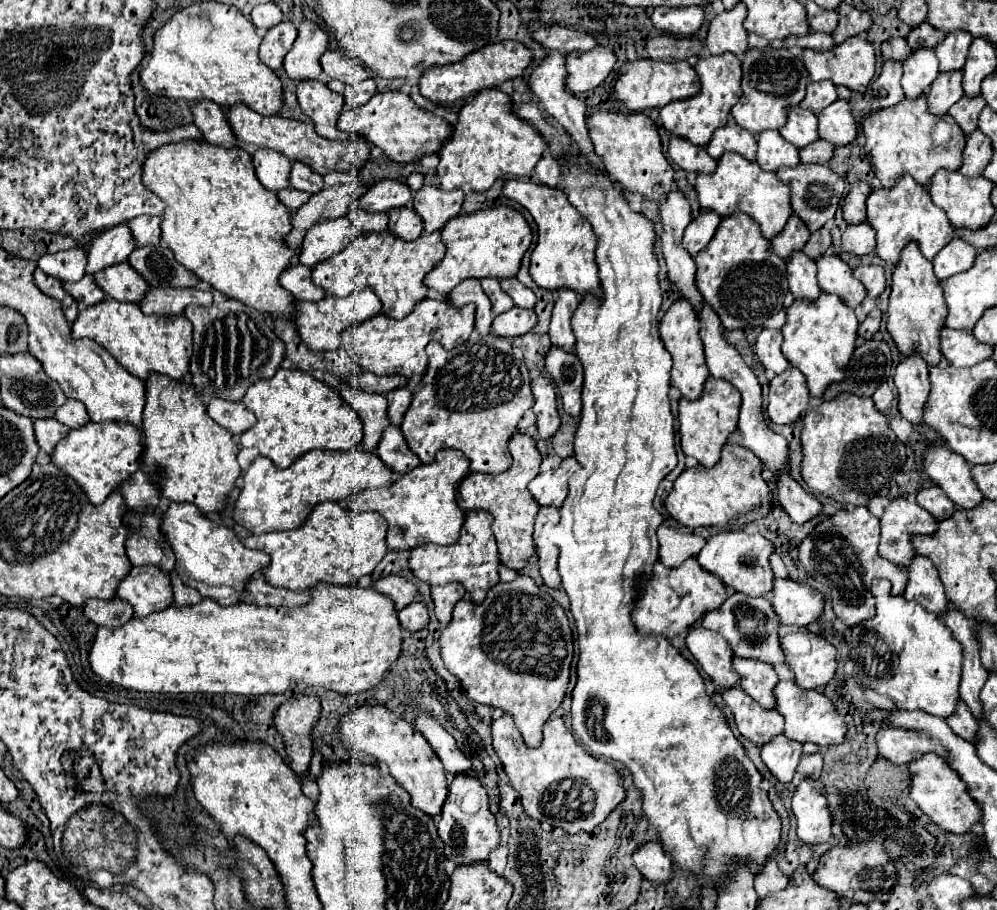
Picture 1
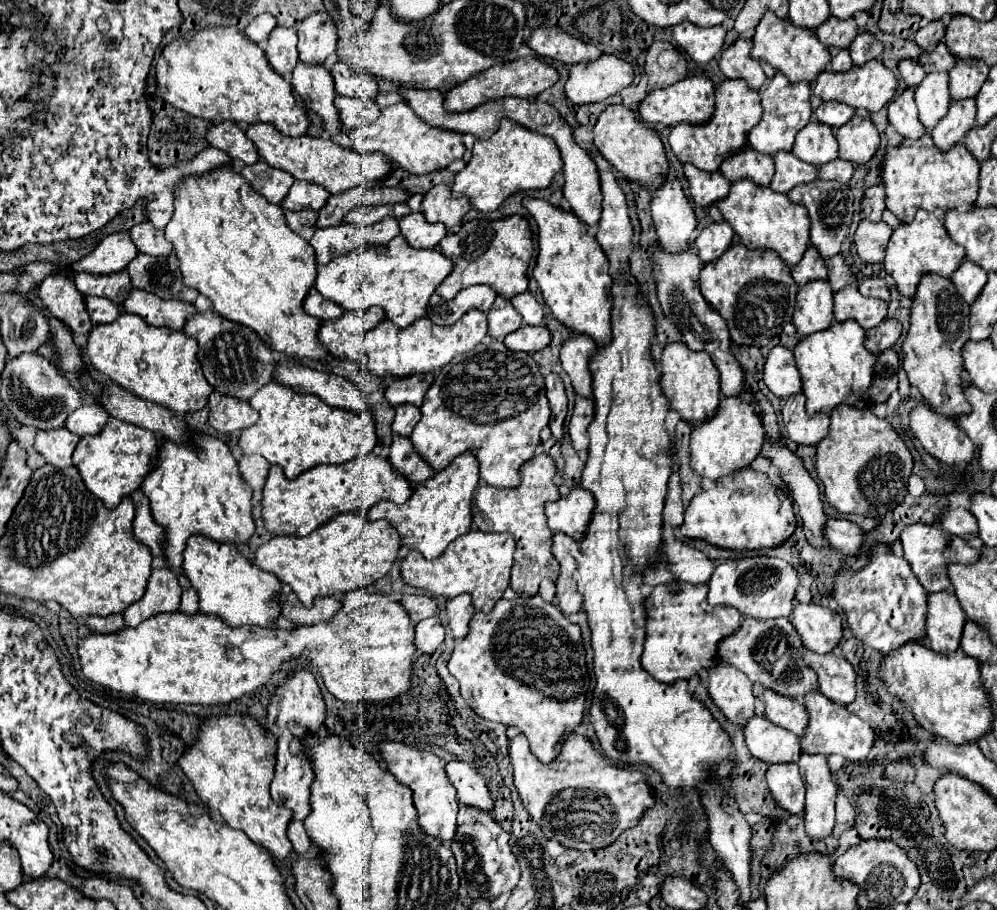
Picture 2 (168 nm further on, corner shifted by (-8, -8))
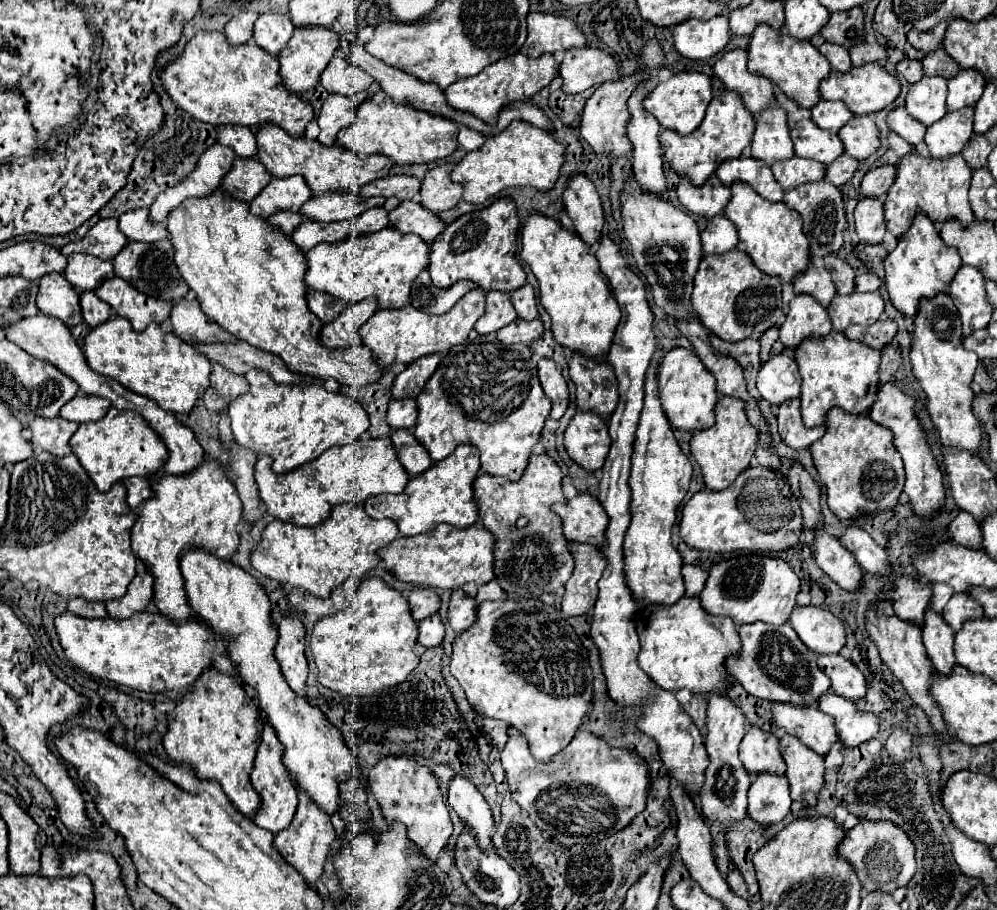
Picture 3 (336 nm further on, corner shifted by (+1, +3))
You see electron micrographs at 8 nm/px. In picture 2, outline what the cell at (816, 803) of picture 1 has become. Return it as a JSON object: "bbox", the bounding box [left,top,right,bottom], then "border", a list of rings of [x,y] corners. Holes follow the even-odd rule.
{"bbox":[798,753,838,839],"border":[[[802,753],[798,767],[806,783],[806,833],[814,839],[822,839],[834,829],[834,799],[838,787],[824,755]]]}

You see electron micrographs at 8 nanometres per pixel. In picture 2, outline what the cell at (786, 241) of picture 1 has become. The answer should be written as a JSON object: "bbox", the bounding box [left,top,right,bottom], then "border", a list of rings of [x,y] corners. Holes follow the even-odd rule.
{"bbox":[792,247,828,287],"border":[[[808,247],[808,251],[804,253],[804,259],[796,265],[796,269],[792,269],[792,277],[798,287],[804,287],[806,283],[816,281],[816,279],[828,279],[824,259],[816,255],[814,247]]]}

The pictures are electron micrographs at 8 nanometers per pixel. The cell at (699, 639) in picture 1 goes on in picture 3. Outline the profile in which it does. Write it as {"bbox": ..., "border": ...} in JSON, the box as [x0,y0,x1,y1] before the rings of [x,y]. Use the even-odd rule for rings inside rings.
{"bbox":[701,694,751,830],"border":[[[709,694],[707,706],[707,754],[709,766],[705,772],[705,784],[701,790],[703,816],[711,820],[713,830],[731,830],[733,822],[747,814],[747,790],[751,780],[743,764],[739,764],[739,744],[745,736],[745,714],[727,694]]]}

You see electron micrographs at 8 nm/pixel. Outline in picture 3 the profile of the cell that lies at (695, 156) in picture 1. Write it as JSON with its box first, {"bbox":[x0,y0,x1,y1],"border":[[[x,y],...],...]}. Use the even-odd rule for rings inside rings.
{"bbox":[677,176,731,218],"border":[[[681,176],[681,182],[677,186],[677,196],[687,210],[699,216],[711,218],[723,212],[731,192],[729,192],[729,186],[721,184],[719,178],[715,176],[701,186],[693,186],[691,180],[687,180],[687,176]]]}

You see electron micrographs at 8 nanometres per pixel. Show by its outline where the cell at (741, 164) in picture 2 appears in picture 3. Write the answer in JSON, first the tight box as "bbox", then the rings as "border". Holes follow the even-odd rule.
{"bbox":[715,156,783,202],"border":[[[753,156],[723,160],[723,164],[719,164],[715,174],[725,186],[729,186],[733,180],[741,180],[741,182],[751,184],[751,188],[767,200],[779,202],[783,198],[783,190],[775,182],[771,168],[767,168],[767,164],[759,164],[759,160],[755,160]]]}

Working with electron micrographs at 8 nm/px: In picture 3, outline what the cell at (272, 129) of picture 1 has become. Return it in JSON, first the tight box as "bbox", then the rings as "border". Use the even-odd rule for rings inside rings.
{"bbox":[255,122,393,194],"border":[[[271,122],[259,124],[255,134],[257,134],[257,146],[259,146],[259,160],[265,164],[265,168],[275,178],[287,178],[293,174],[301,174],[313,192],[351,190],[353,194],[357,194],[361,186],[387,176],[387,174],[379,174],[379,172],[391,170],[391,166],[393,166],[393,162],[383,154],[371,154],[363,160],[339,144],[321,146],[317,140],[311,140],[305,136],[293,138]]]}

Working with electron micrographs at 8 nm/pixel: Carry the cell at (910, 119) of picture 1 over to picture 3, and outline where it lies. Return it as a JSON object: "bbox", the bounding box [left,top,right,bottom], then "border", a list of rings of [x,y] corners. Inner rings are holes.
{"bbox":[885,150,975,236],"border":[[[911,150],[909,154],[901,156],[895,164],[895,180],[887,192],[885,198],[885,222],[887,230],[895,236],[903,236],[917,212],[921,208],[931,220],[947,220],[947,218],[959,218],[965,226],[975,220],[967,192],[971,182],[971,168],[967,168],[967,162],[963,156],[949,156],[947,160],[929,160],[927,156],[921,156],[917,150]]]}

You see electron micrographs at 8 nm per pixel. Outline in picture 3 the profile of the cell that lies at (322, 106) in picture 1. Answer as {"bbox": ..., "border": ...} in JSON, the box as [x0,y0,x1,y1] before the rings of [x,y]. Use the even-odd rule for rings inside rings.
{"bbox":[279,28,337,92],"border":[[[295,28],[291,40],[279,54],[279,64],[281,64],[281,78],[287,90],[299,92],[299,90],[313,90],[319,84],[319,76],[333,58],[337,50],[337,34],[329,28]]]}

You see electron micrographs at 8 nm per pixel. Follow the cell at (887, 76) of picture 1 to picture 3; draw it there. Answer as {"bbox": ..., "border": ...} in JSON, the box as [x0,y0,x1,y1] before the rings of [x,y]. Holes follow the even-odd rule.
{"bbox":[887,106,927,146],"border":[[[905,106],[893,108],[893,110],[889,112],[889,116],[887,116],[887,124],[889,124],[889,128],[891,128],[895,134],[899,134],[899,136],[901,136],[903,140],[907,140],[911,146],[917,146],[917,144],[923,140],[925,130],[927,130],[923,124],[919,124],[919,120],[915,120],[913,116],[909,116],[909,112],[907,112]]]}

